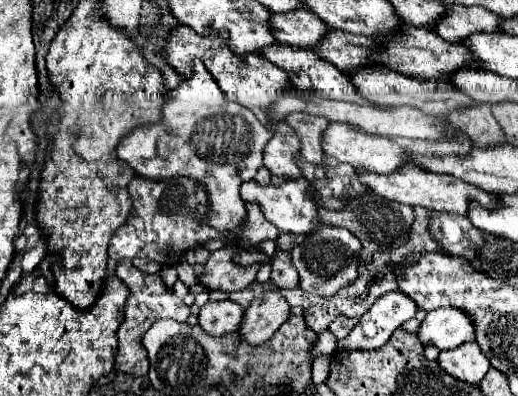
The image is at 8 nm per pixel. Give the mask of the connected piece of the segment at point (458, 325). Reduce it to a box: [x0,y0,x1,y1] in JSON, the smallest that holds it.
[420,307,474,349]

